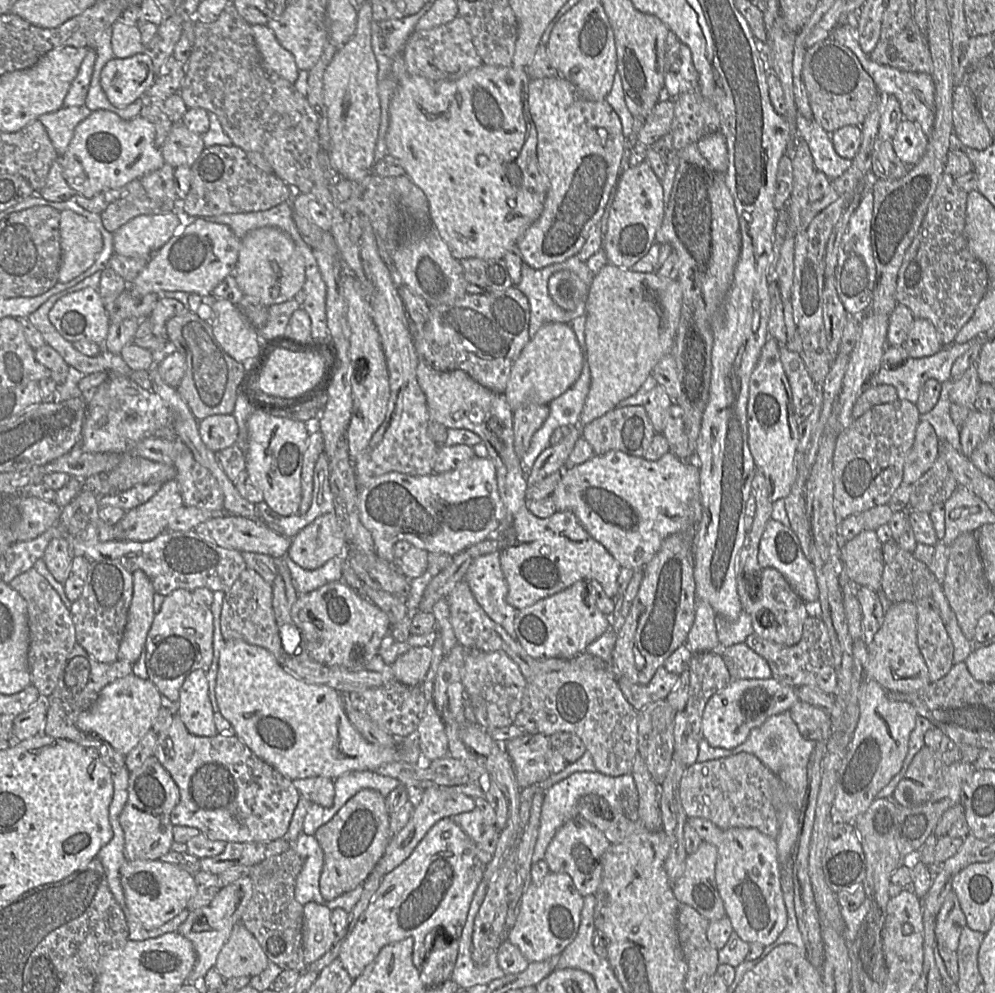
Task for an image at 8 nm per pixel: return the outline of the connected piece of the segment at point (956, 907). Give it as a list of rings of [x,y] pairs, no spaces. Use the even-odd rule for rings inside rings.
[[[951,890],[936,917],[935,937],[938,946],[956,951],[961,931],[965,926],[965,914],[961,909],[957,895]]]

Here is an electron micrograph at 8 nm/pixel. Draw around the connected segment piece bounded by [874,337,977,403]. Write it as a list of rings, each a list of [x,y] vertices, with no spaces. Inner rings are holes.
[[[977,337],[942,348],[934,355],[920,358],[909,357],[902,365],[888,369],[883,366],[875,376],[874,384],[892,385],[897,390],[898,399],[915,403],[923,383],[930,378],[939,382],[952,380],[951,368],[958,357],[963,355]]]

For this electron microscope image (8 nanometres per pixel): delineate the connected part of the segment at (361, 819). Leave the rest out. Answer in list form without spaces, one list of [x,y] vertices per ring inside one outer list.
[[[362,789],[353,795],[314,837],[324,853],[319,890],[326,901],[364,883],[383,856],[390,840],[389,811],[385,797],[374,789]]]

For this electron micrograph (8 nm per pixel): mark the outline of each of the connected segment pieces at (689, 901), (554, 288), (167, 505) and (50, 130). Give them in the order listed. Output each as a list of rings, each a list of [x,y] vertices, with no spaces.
[[[701,841],[697,851],[686,856],[683,874],[673,884],[678,903],[691,906],[709,922],[725,916],[715,881],[717,858],[717,848]]]
[[[560,270],[550,276],[548,291],[555,304],[571,311],[578,301],[586,301],[588,286],[574,272]]]
[[[176,479],[164,483],[147,502],[125,511],[115,526],[116,540],[150,541],[165,531],[174,514],[184,506]]]
[[[85,106],[61,107],[38,117],[59,156],[62,156],[73,137],[75,128],[90,115]]]

